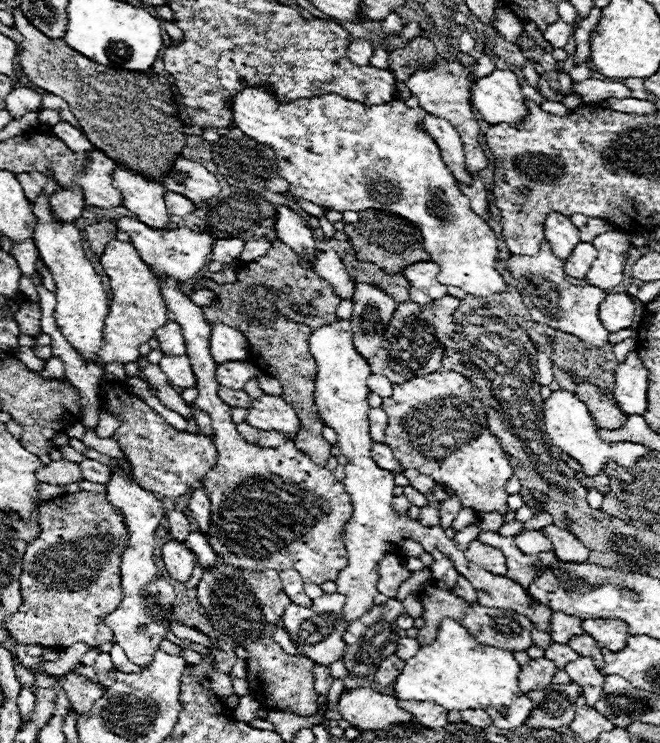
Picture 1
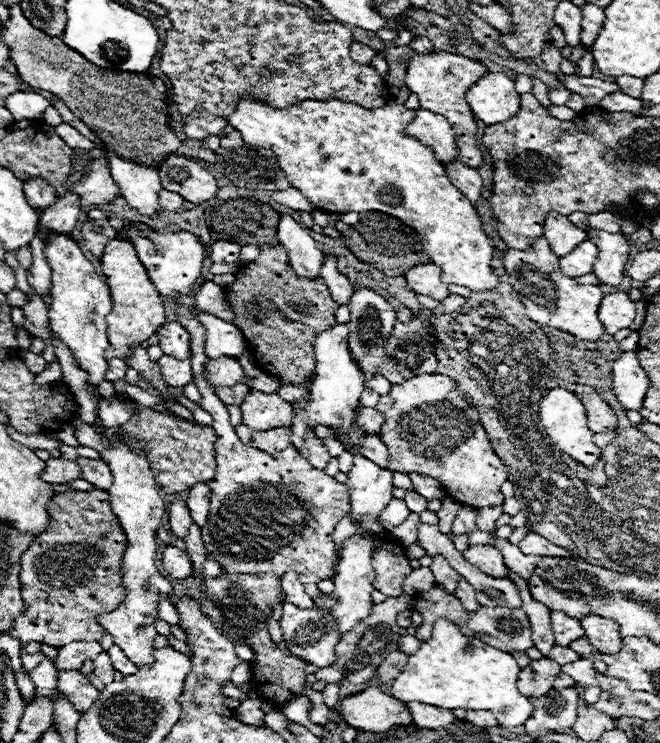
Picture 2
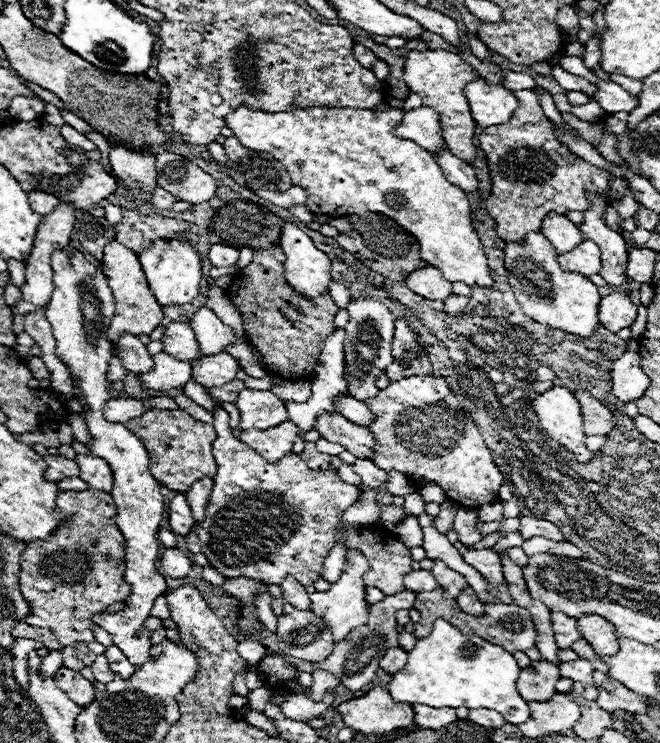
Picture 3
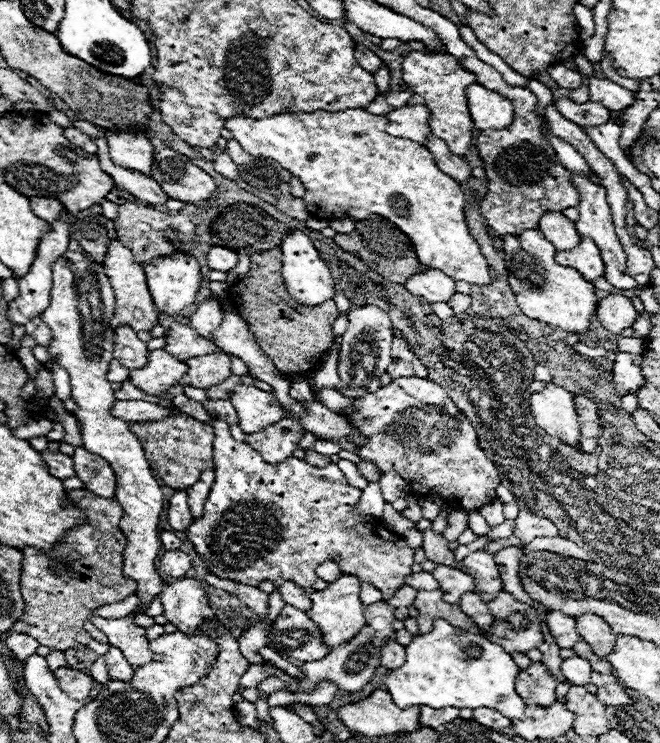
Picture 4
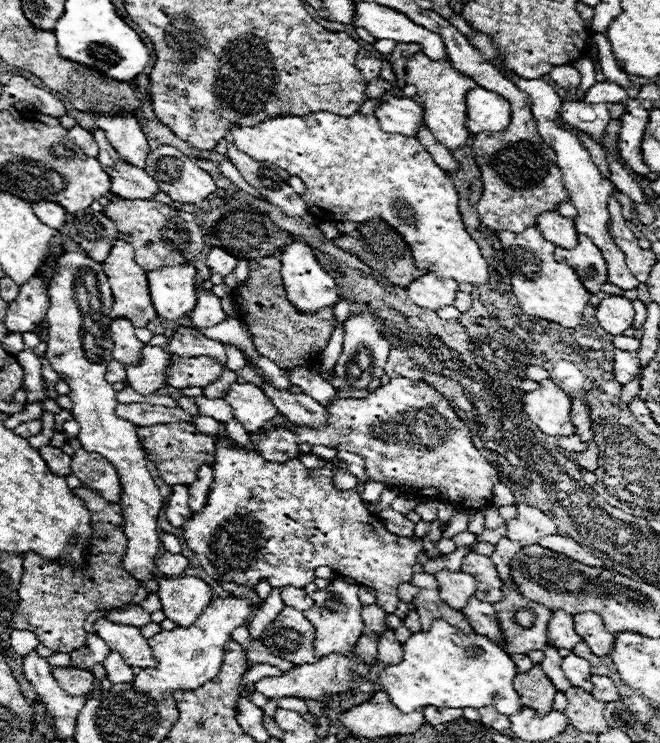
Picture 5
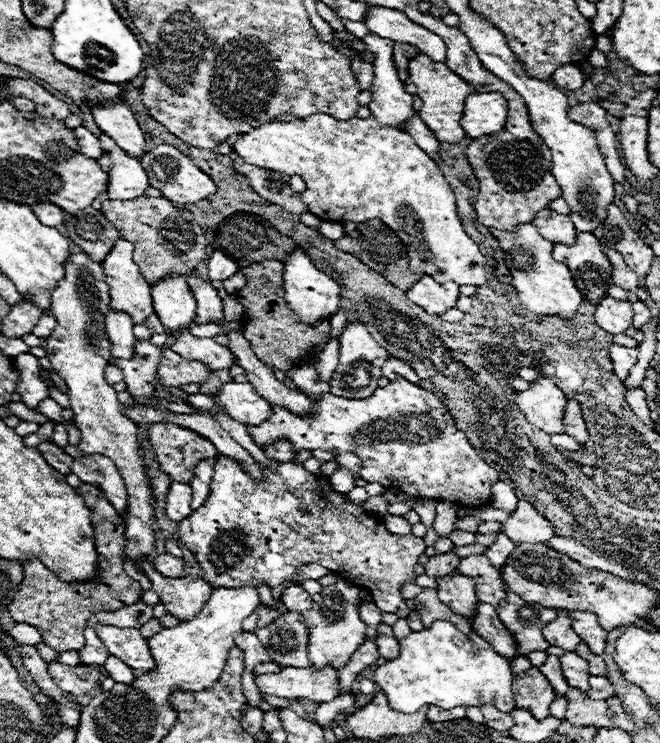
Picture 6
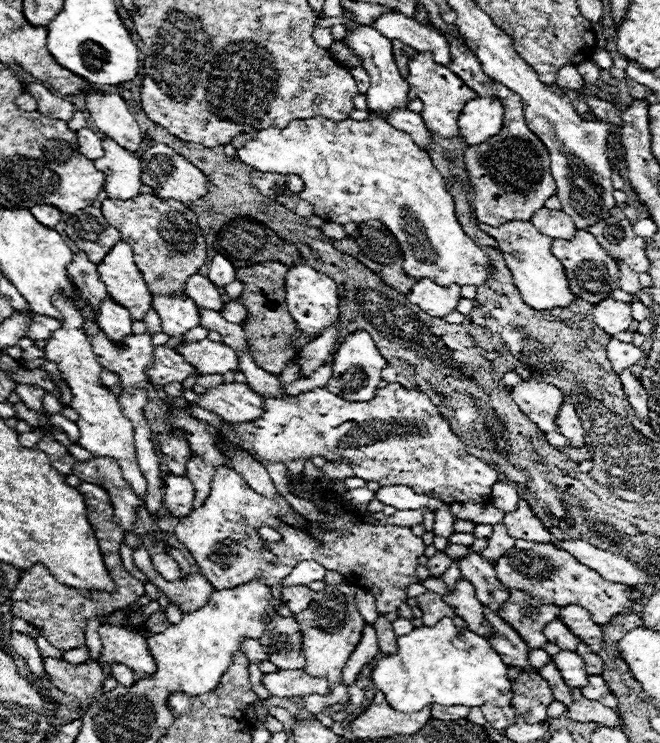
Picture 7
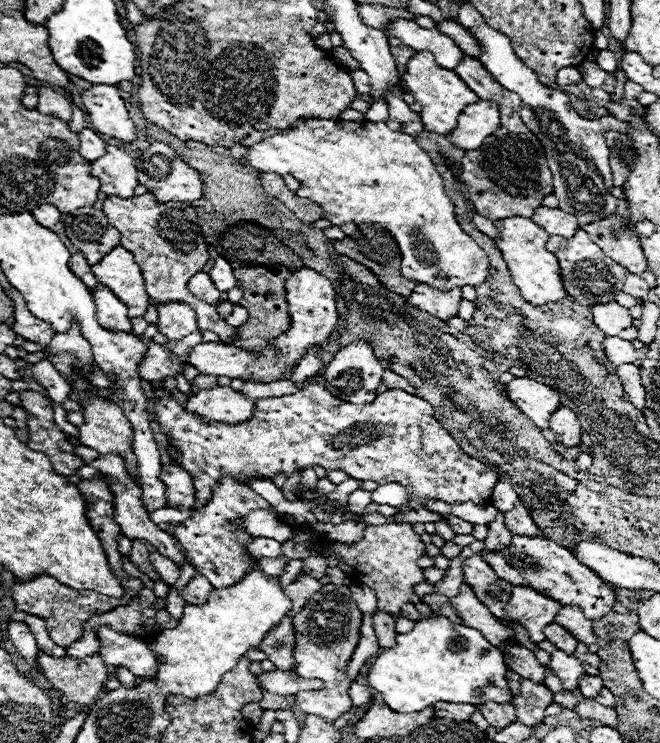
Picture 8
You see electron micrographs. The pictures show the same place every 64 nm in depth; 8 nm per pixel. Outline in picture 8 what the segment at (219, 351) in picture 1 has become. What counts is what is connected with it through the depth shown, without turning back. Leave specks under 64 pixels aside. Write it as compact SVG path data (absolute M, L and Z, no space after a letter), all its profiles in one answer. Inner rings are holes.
M196 272L196 276L192 276L192 278L188 280L188 290L190 290L196 298L200 298L200 300L204 300L204 302L208 302L208 304L216 304L218 298L220 298L220 292L218 292L216 286L212 284L212 278L210 278L208 272Z

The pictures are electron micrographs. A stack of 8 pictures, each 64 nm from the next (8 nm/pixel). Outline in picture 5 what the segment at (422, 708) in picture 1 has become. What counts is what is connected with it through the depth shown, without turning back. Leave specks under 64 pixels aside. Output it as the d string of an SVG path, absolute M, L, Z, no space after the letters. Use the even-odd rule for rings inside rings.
M426 706L424 708L424 720L428 724L444 724L452 722L462 716L462 708L436 708L436 706Z

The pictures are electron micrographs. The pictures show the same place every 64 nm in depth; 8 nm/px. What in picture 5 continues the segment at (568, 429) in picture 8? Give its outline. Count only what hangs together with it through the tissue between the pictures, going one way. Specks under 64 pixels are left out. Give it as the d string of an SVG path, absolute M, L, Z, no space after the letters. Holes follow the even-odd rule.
M574 398L572 400L572 408L570 408L570 418L572 418L572 424L576 428L576 436L580 436L582 442L588 442L592 440L592 428L590 428L590 414L588 414L588 404L584 400L578 400Z

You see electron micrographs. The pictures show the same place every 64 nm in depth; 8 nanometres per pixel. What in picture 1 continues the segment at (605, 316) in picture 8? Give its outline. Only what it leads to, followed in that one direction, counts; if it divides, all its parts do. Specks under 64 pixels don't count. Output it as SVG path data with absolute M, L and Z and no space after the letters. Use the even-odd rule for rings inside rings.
M626 292L606 294L600 304L600 320L608 332L630 328L634 320L634 300Z

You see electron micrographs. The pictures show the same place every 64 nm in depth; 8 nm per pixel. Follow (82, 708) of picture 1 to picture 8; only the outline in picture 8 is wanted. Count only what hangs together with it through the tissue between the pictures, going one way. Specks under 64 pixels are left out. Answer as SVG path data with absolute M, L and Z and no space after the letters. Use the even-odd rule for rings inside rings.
M38 652L38 666L54 688L82 706L90 706L92 702L96 702L104 692L104 684L108 680L108 670L100 654L74 660L68 656L54 658Z

